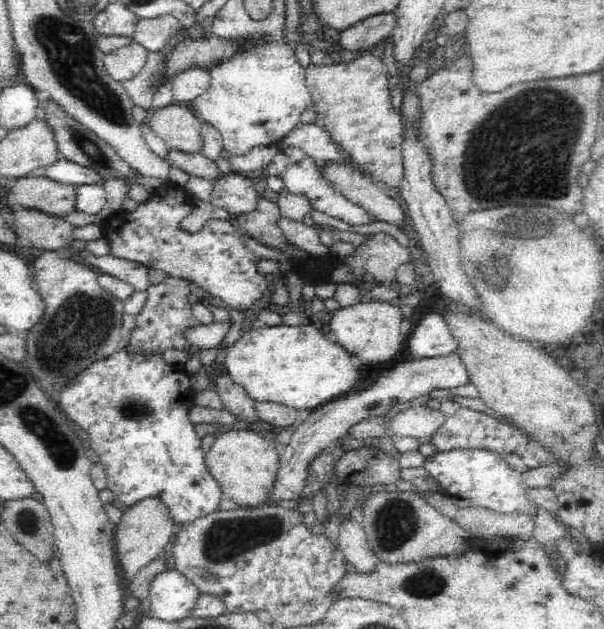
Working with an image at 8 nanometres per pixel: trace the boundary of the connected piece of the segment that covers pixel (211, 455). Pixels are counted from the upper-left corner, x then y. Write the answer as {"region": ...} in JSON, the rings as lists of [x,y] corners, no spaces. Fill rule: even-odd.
{"region":[[[229,430],[219,434],[204,453],[204,462],[217,480],[222,497],[232,499],[240,506],[258,506],[265,503],[273,487],[280,464],[280,449],[264,434],[246,430]]]}

